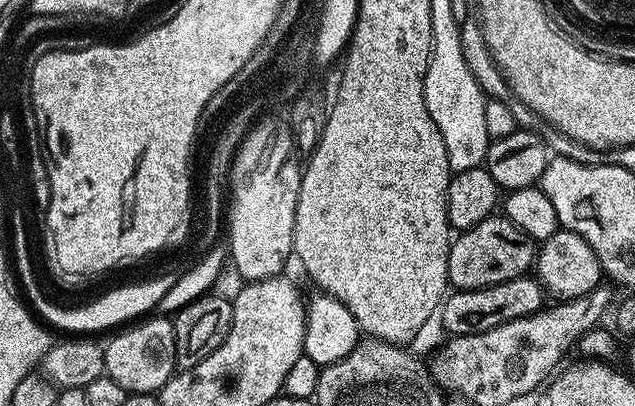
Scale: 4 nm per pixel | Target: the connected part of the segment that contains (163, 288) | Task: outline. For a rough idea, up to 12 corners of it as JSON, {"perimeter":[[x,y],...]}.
{"perimeter":[[22,258],[16,282],[33,313],[66,332],[94,332],[149,315],[171,280],[118,286],[87,306],[65,310],[32,283]]}

